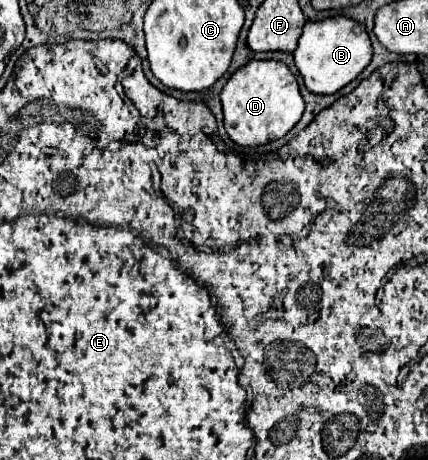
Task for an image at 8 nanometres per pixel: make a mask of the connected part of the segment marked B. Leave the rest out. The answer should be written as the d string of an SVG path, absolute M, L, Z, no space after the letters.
M334 16L318 22L306 22L298 48L294 50L296 68L312 94L334 94L352 82L370 62L372 46L366 28L346 16Z

